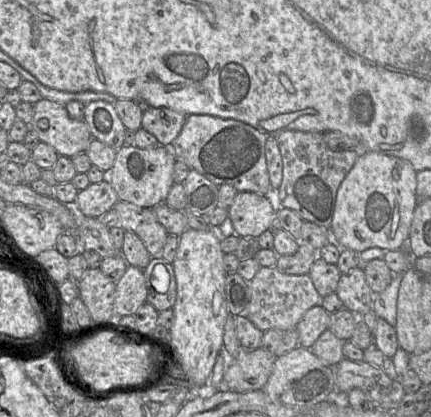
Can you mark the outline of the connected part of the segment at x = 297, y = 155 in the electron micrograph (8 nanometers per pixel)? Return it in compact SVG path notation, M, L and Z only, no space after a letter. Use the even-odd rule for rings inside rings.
M285 129L269 134L275 134L283 161L278 194L281 206L296 211L304 221L330 229L338 188L357 161L359 151L334 151L326 145L321 132Z

